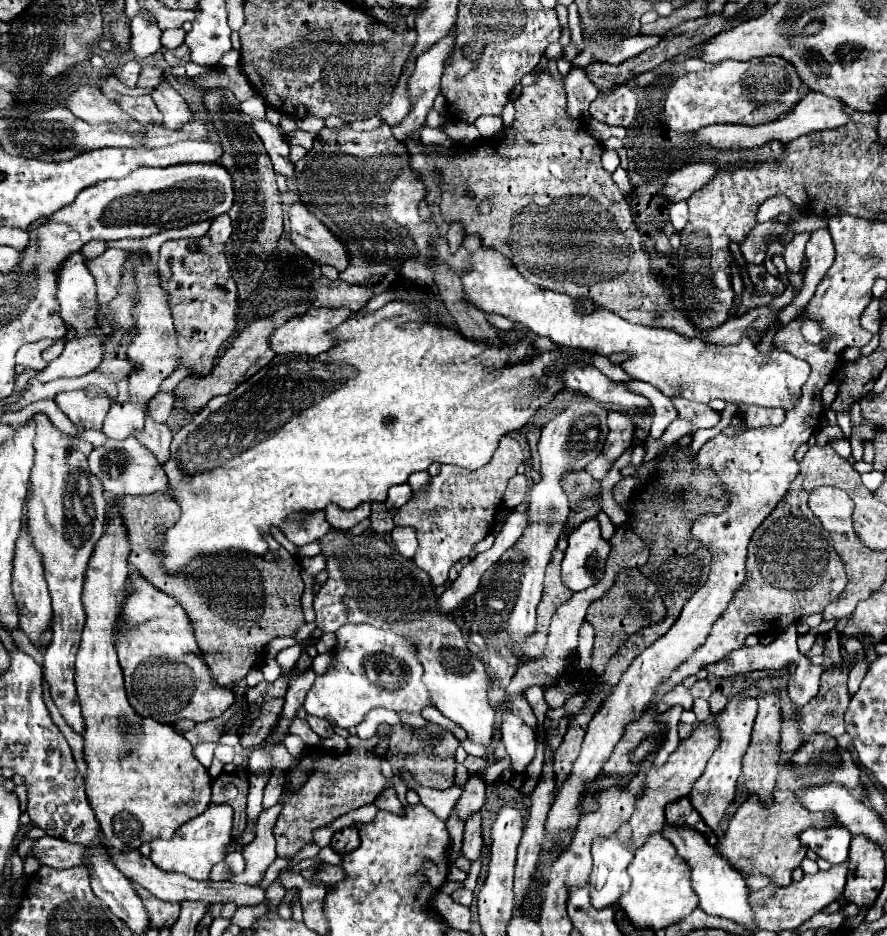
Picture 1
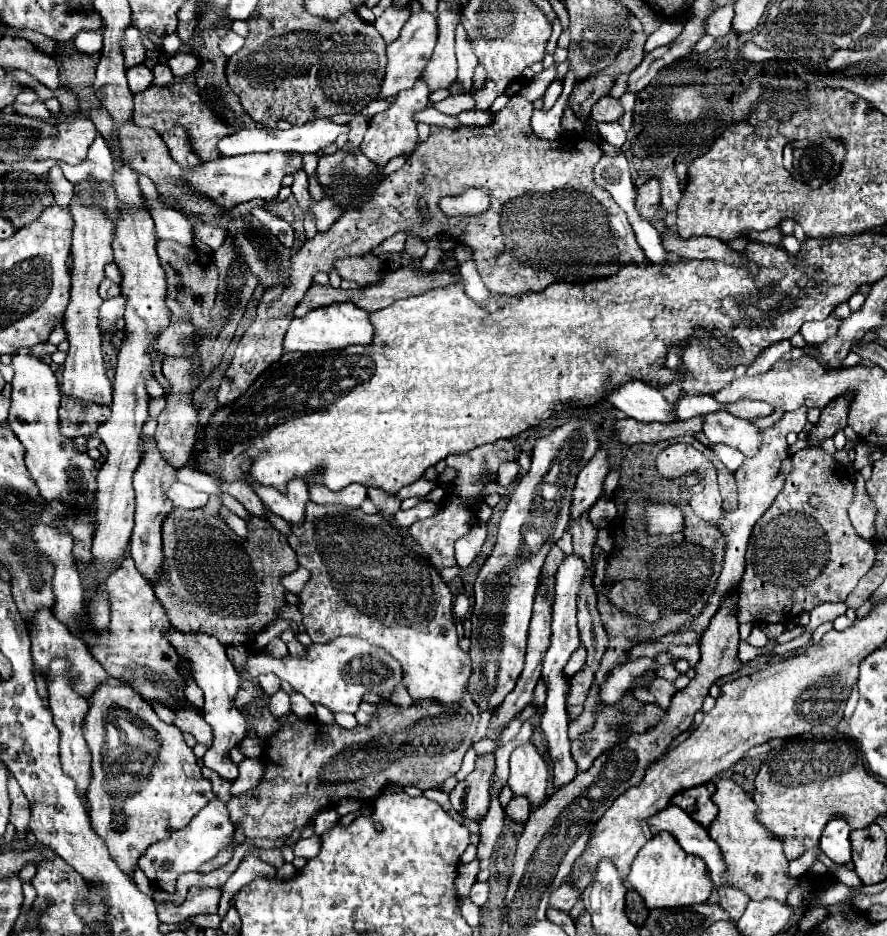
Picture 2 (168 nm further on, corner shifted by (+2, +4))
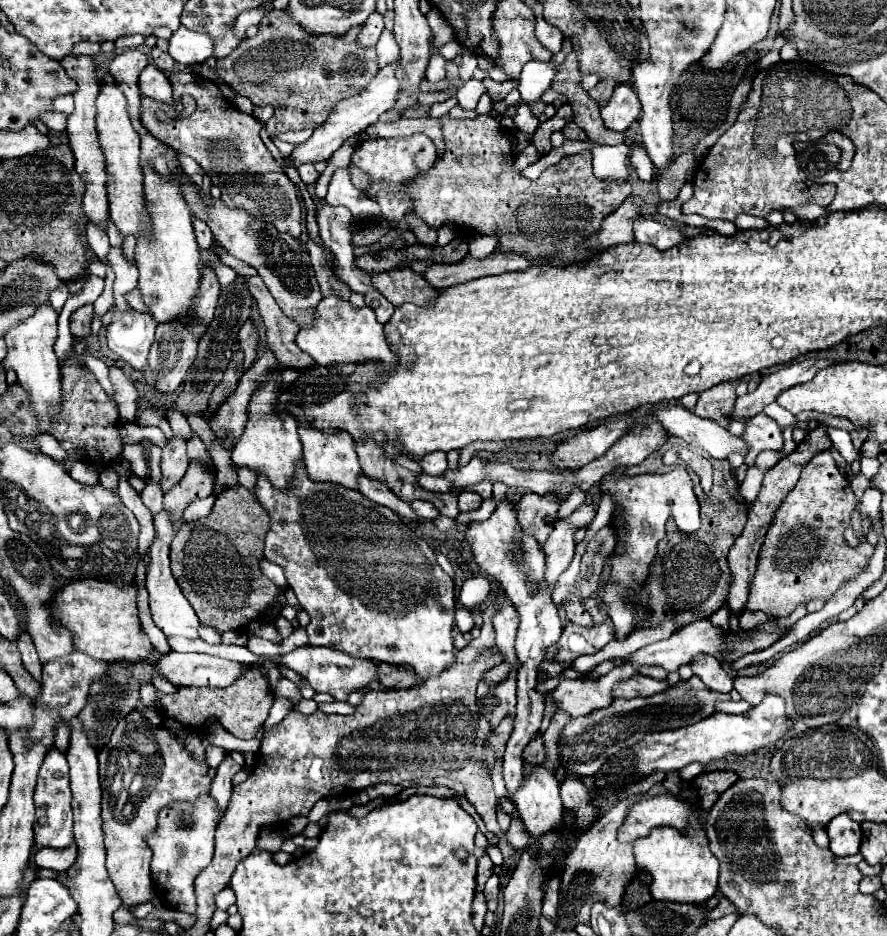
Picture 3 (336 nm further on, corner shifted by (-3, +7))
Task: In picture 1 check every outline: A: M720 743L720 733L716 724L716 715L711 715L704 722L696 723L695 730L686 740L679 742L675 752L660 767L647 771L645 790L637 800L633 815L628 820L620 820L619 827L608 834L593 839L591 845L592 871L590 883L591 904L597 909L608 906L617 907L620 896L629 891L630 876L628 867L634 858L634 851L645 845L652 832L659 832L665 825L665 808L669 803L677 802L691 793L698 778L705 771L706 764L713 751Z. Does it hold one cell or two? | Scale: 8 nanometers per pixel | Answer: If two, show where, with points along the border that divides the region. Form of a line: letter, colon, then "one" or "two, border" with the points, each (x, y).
A: two, border (628, 820), (631, 831), (629, 844), (633, 851)

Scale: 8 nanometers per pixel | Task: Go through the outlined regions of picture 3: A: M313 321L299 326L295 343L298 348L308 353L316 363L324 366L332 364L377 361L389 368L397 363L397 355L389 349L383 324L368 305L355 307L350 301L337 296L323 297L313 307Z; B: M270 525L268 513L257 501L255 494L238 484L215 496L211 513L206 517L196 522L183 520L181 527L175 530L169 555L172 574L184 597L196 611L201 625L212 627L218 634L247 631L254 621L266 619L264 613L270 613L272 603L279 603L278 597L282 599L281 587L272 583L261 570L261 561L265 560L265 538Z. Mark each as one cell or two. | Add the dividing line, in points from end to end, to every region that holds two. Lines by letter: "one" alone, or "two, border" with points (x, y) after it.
A: one
B: one

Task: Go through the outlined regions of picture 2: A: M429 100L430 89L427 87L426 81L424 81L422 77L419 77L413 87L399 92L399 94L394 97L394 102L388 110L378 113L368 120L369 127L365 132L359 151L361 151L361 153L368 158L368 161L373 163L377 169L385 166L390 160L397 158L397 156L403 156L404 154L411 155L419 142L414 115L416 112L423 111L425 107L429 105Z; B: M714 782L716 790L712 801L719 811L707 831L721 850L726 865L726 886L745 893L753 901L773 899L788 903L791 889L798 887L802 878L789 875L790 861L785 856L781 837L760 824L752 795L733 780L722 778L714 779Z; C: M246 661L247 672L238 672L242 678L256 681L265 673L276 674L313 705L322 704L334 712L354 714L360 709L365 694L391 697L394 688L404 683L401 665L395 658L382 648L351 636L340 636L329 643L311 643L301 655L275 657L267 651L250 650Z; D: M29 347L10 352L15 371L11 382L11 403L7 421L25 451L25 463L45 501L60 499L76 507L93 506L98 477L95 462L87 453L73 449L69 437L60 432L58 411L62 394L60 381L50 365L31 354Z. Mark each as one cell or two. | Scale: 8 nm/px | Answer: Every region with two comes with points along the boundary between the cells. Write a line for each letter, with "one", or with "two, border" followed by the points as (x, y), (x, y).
A: one
B: one
C: one
D: one

